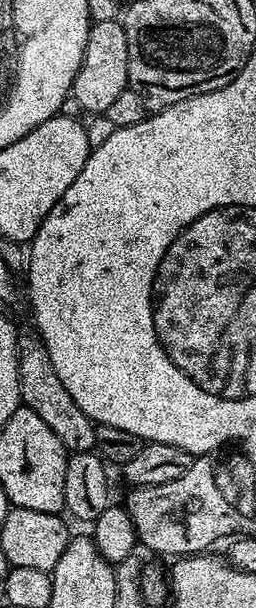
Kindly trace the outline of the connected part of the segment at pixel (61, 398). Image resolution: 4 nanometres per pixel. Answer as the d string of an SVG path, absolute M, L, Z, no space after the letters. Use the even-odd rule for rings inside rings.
M20 326L17 331L17 349L19 350L19 397L22 406L33 409L53 433L57 433L57 441L66 447L68 452L91 451L95 445L96 424L91 422L87 414L69 397L69 389L61 385L61 377L57 377L57 369L53 369L53 361L43 344L39 332L30 326Z

